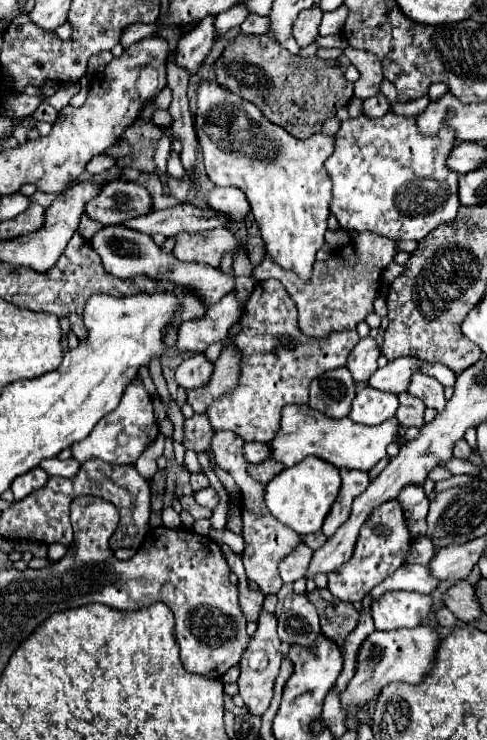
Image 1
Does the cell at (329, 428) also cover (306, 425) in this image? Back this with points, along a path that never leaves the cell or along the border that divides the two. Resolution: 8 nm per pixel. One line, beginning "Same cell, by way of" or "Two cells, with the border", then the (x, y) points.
Same cell, by way of (317, 428)

